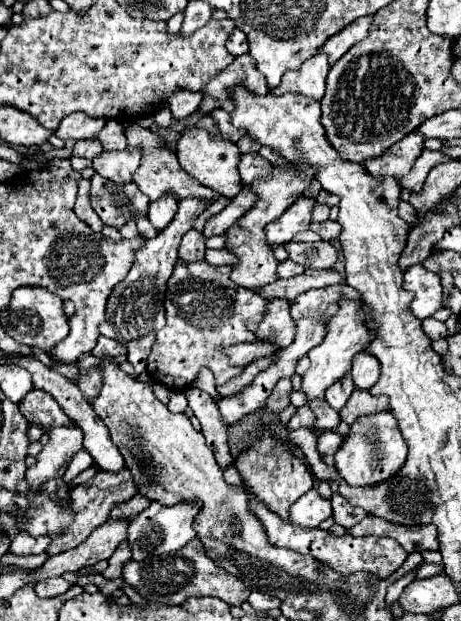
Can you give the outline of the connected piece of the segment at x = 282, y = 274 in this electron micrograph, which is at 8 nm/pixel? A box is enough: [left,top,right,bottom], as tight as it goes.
[277,258,305,278]

